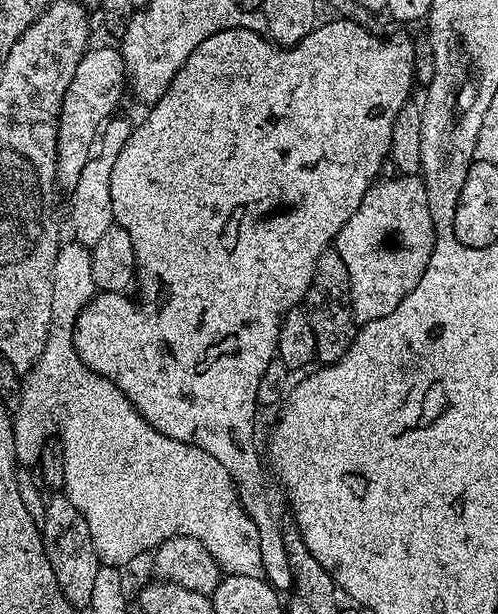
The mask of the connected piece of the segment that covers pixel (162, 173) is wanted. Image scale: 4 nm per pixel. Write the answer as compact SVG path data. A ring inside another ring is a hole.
M335 17L332 20L332 23L320 22L295 46L280 46L258 30L234 27L213 33L213 37L205 37L205 41L201 41L201 45L189 53L185 65L177 69L169 89L165 89L157 102L150 104L148 111L151 112L144 117L143 124L140 127L138 124L132 130L129 141L125 141L125 149L117 153L113 178L109 181L115 223L124 227L129 233L129 241L133 241L139 303L127 299L131 297L126 294L104 291L96 294L75 322L75 348L86 367L113 381L113 385L117 385L117 389L129 397L137 413L141 413L141 417L153 425L153 429L165 433L165 437L173 437L173 441L193 445L209 453L209 457L217 457L217 461L225 465L227 478L235 482L245 513L253 525L257 525L257 537L261 537L263 578L280 593L288 592L291 588L291 570L289 560L285 557L283 527L267 496L268 472L265 470L265 459L261 447L255 444L257 385L261 385L261 376L269 361L277 358L281 321L285 313L300 306L307 298L307 290L313 281L313 269L317 269L317 257L321 257L321 253L334 244L349 217L357 213L357 205L361 205L365 193L380 178L379 170L383 163L385 167L389 159L395 122L403 106L412 98L411 86L415 87L417 83L411 41L392 43L389 39L383 40L382 34L349 19Z

